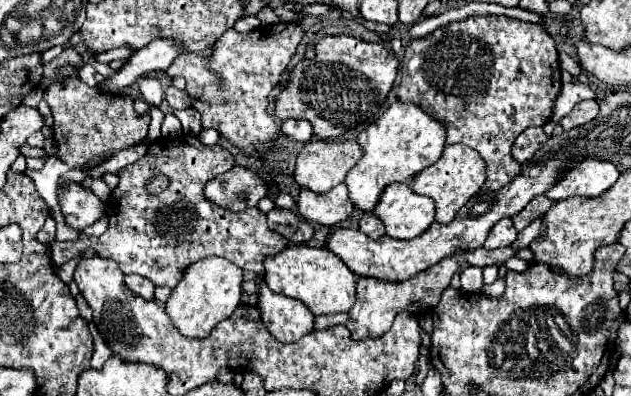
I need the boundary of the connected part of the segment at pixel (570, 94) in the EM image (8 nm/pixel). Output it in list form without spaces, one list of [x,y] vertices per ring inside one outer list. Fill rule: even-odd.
[[[563,83],[559,97],[555,99],[555,109],[553,109],[553,121],[559,123],[565,115],[571,113],[571,109],[583,101],[583,99],[595,99],[597,95],[591,91],[589,85],[585,83]]]

